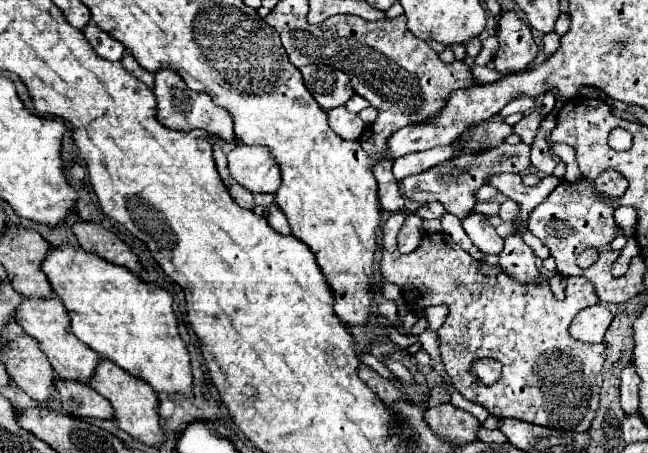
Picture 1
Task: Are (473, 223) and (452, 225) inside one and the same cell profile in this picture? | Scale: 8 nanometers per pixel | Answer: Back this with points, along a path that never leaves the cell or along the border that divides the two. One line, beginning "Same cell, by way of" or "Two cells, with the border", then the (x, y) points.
Two cells, with the border (462, 220), (461, 223), (463, 229), (467, 232), (469, 239), (471, 239), (473, 245), (475, 245), (477, 249), (480, 249), (484, 254)

